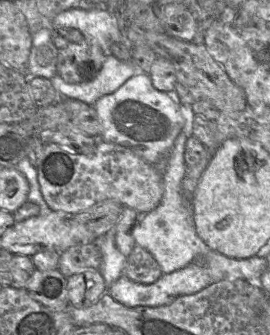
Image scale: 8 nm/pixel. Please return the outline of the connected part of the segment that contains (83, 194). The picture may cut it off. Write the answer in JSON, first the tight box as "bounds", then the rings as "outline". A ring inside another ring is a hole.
{"bounds":[36,140,163,215],"outline":[[[103,140],[94,154],[89,156],[71,153],[53,143],[44,143],[42,157],[36,170],[40,189],[48,207],[52,211],[68,215],[86,211],[107,200],[115,200],[124,207],[148,213],[159,205],[163,197],[163,176],[154,166],[136,155],[131,149]]]}

